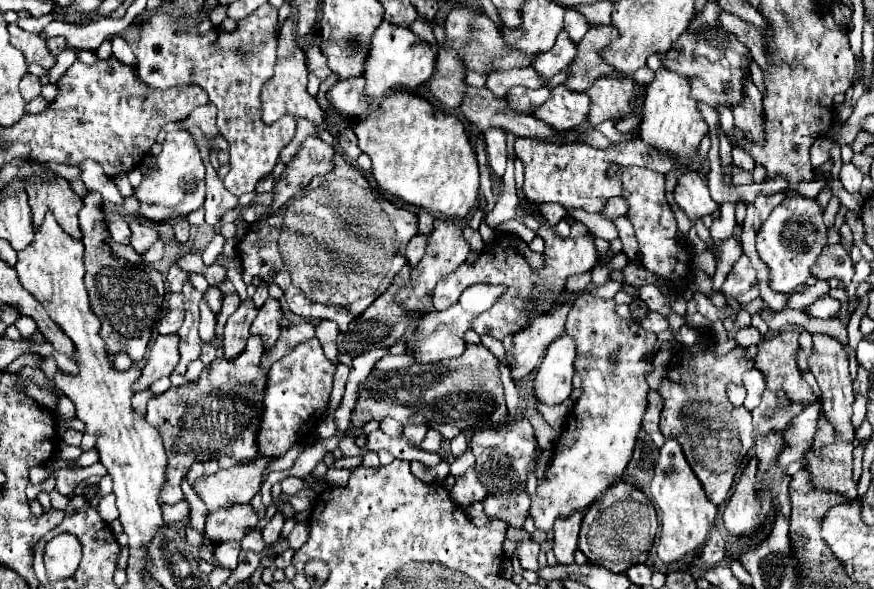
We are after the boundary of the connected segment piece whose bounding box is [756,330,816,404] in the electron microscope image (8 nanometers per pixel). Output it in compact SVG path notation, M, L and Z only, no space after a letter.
M788 330L770 340L762 340L758 344L756 368L766 374L766 386L770 390L786 390L792 402L812 404L816 402L816 396L796 362L796 354L800 350L798 338L800 332Z

